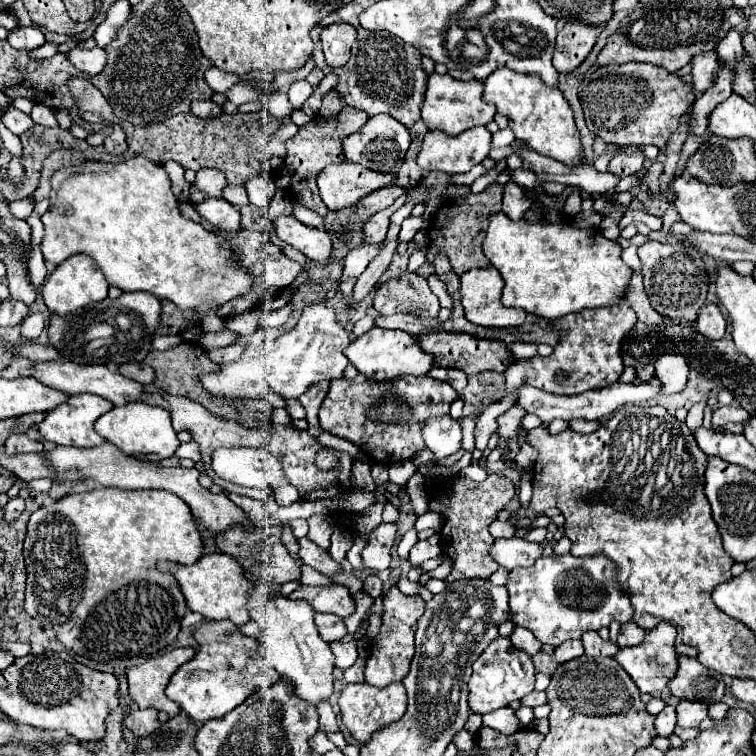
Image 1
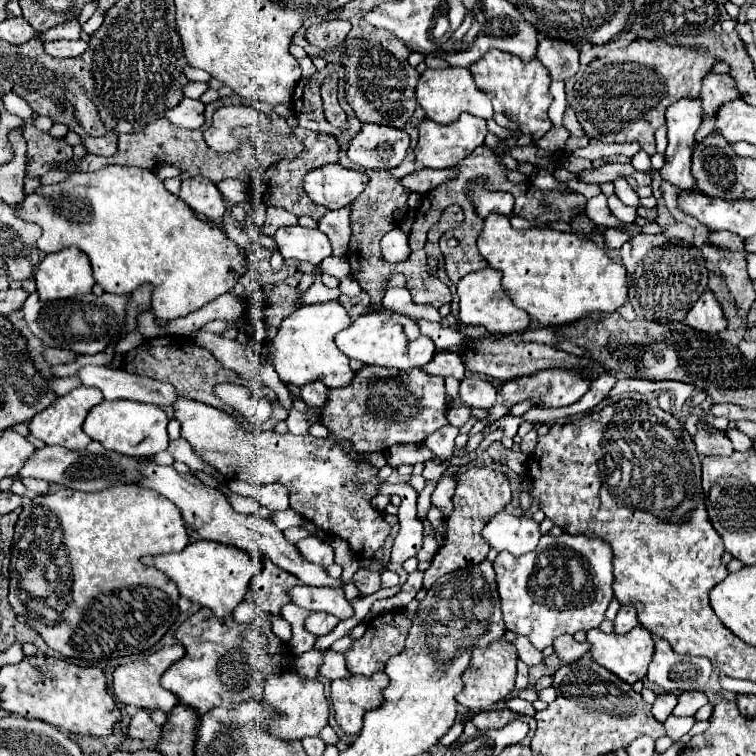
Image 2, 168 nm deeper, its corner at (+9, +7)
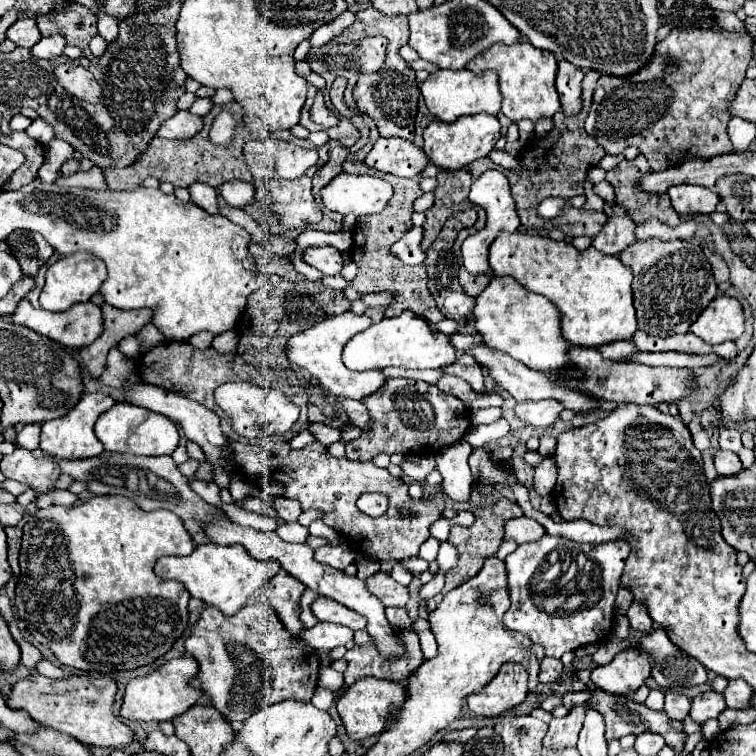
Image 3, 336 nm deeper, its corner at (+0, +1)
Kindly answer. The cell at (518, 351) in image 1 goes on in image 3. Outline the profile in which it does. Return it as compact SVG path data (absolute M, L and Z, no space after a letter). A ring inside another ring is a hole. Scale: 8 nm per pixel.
M621 340L621 342L611 342L605 346L597 348L607 360L625 360L633 352L637 352L637 346L633 340Z

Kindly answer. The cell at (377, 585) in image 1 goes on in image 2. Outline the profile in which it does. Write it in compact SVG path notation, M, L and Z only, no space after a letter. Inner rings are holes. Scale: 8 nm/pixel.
M360 568L356 574L354 574L354 584L356 588L366 596L366 594L374 594L376 590L380 590L380 576L366 570L366 568Z

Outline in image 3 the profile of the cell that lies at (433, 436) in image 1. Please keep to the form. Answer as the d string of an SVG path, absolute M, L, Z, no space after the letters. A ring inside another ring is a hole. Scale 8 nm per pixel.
M461 438L459 442L443 448L435 456L437 470L443 476L443 492L453 502L469 502L471 498L473 476L467 462L471 450L471 444L465 438Z

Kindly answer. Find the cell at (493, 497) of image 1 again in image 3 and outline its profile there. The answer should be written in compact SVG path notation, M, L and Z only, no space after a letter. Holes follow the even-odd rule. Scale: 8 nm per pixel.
M501 498L497 504L493 504L493 506L489 506L489 508L477 510L477 512L475 512L475 524L473 524L471 528L463 528L463 526L453 526L453 528L451 528L451 534L449 534L447 540L457 548L457 558L459 558L459 562L457 562L455 568L451 568L451 570L445 572L445 588L443 588L435 598L425 600L429 612L433 612L433 610L439 606L439 602L443 600L443 596L445 596L447 592L451 592L453 588L461 586L463 582L467 582L469 578L473 578L473 576L483 568L485 558L487 558L487 556L493 556L493 554L499 550L499 544L501 544L501 540L503 540L503 526L505 526L505 522L511 520L511 518L517 518L519 514L523 514L523 510L521 510L515 502L511 502L511 500L507 500L507 498Z

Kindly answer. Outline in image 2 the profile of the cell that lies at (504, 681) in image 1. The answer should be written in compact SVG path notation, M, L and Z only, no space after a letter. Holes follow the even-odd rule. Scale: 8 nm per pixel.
M496 640L494 644L486 648L474 648L472 658L470 658L470 668L464 672L464 690L456 696L456 700L468 708L468 710L488 710L492 704L504 700L510 696L514 690L514 680L516 680L516 662L518 654L512 642L508 640Z

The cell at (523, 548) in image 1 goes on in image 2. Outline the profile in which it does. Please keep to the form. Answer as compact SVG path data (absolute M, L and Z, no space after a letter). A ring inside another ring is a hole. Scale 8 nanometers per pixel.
M498 512L482 530L482 538L490 544L490 548L502 552L510 552L514 556L522 556L536 548L540 540L540 524L532 518L518 518L506 512Z

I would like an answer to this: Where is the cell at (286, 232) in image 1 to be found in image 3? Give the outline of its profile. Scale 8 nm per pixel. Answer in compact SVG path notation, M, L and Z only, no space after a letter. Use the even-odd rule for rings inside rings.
M333 246L309 248L309 250L305 250L303 260L305 260L309 266L321 270L321 272L327 274L327 276L337 276L337 274L341 272L341 268L343 268L341 252L339 252L337 248L333 248Z

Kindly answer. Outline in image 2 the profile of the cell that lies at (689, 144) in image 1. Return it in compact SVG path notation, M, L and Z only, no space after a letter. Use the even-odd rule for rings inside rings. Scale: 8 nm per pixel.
M706 74L702 80L702 108L704 108L704 122L696 132L696 140L702 142L710 132L714 132L714 112L726 102L740 96L736 90L736 82L730 74Z

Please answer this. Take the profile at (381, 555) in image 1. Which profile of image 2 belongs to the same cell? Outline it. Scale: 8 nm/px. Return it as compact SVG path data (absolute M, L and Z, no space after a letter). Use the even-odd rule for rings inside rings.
M176 398L172 404L174 408L174 418L182 424L182 438L190 442L194 452L210 464L218 474L222 474L226 480L248 480L250 484L256 486L266 486L272 482L280 482L288 488L290 492L290 508L296 510L300 516L306 520L312 520L320 530L324 530L330 536L338 536L350 544L352 554L362 556L362 558L372 558L374 552L384 544L390 524L384 520L384 514L374 510L370 506L370 498L374 496L376 488L382 484L376 478L376 468L362 462L358 454L344 454L340 446L334 442L334 436L328 438L314 438L314 436L294 436L294 434L276 434L274 430L270 432L248 432L242 428L234 416L226 414L224 410L212 408L208 404L196 402L196 400L186 400L186 398ZM234 460L234 462L228 462ZM248 464L248 472L240 466Z

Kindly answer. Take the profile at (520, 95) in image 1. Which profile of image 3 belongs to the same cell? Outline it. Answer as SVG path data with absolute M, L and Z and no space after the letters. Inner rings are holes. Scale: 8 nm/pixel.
M515 42L511 46L495 44L487 48L483 54L479 54L475 60L471 60L467 68L475 74L481 74L485 70L495 70L499 74L499 90L503 96L501 112L513 122L523 118L537 122L541 116L553 116L561 110L559 94L555 90L557 56L549 50L533 48L529 42Z

